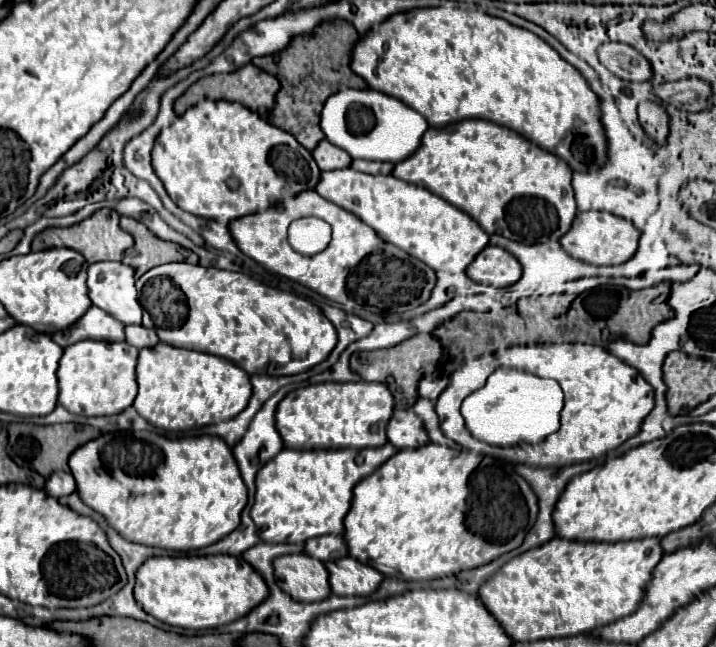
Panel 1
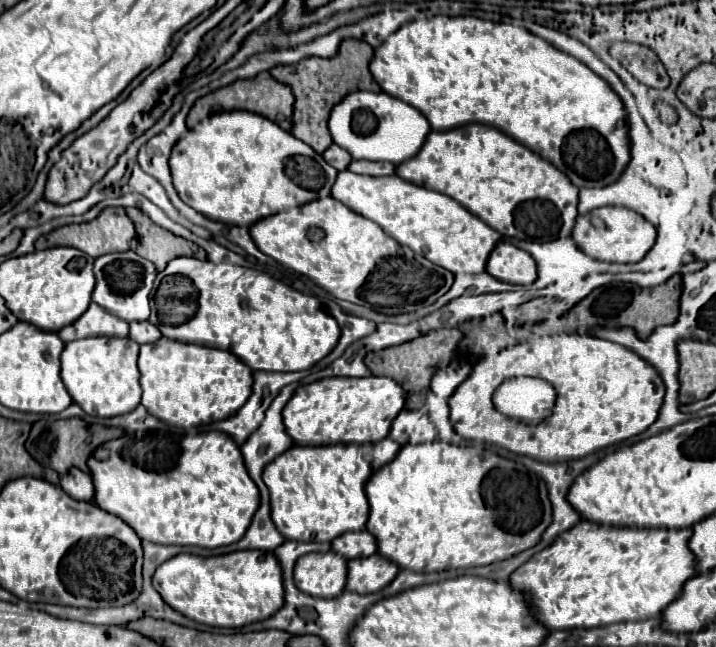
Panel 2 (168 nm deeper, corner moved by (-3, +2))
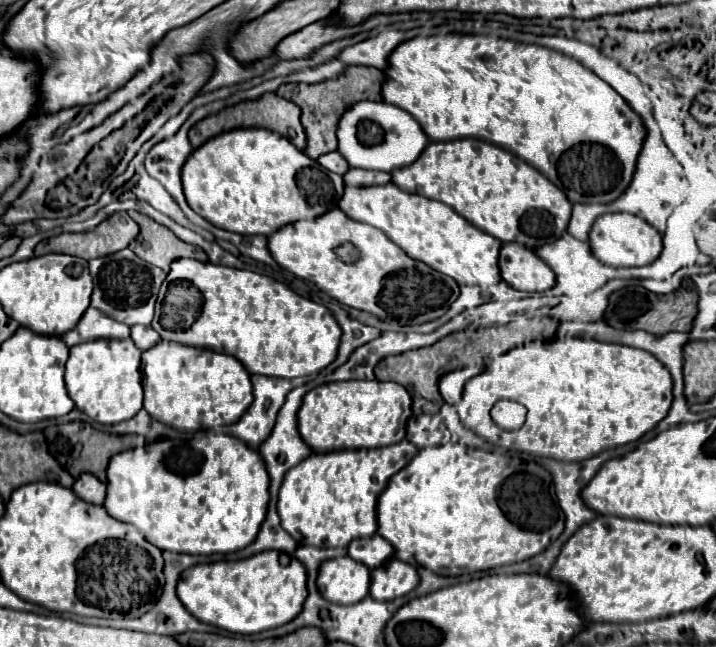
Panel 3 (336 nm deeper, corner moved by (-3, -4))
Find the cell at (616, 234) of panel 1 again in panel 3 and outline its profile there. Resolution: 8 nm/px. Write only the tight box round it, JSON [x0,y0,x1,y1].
[589,214,663,266]

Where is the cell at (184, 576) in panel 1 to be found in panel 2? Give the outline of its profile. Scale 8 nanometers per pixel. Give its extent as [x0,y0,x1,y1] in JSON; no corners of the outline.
[153,550,283,628]

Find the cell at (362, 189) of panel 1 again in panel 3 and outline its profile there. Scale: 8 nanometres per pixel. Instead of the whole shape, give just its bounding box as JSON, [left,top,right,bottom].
[339,182,501,288]

